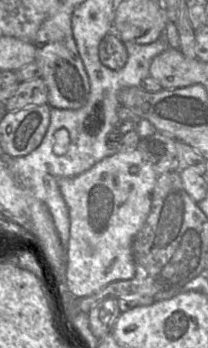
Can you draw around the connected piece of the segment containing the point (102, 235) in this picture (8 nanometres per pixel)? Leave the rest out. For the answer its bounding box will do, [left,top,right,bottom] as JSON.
[58,148,158,297]

